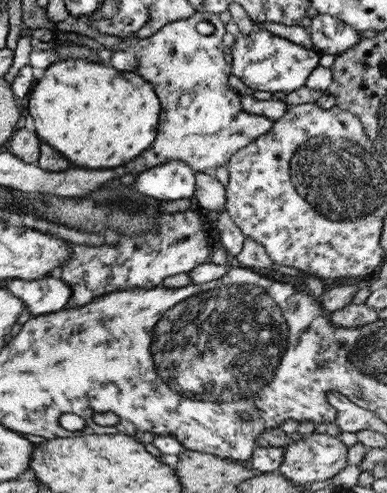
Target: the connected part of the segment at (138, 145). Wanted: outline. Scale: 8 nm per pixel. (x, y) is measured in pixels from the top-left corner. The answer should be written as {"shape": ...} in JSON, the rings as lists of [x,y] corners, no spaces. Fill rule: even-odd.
{"shape":[[[66,58],[50,64],[43,78],[36,79],[28,94],[28,126],[63,158],[83,168],[113,168],[129,162],[143,152],[155,138],[160,117],[160,104],[151,84],[134,72],[119,72],[112,66],[91,64],[87,60]]]}

